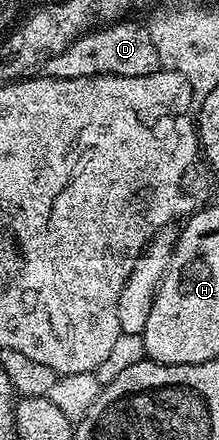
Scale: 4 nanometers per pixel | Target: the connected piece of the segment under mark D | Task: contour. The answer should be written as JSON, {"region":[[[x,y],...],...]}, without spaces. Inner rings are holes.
{"region":[[[118,19],[109,22],[106,28],[98,32],[86,31],[72,40],[57,56],[47,58],[41,63],[39,72],[43,76],[56,76],[59,80],[83,78],[84,76],[149,76],[161,68],[159,50],[155,50],[155,42],[151,38],[148,27],[144,23],[132,24],[129,20]]]}

